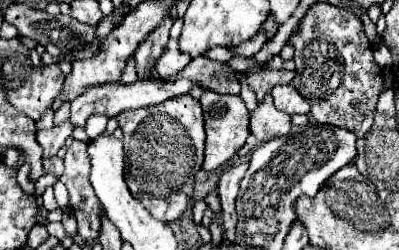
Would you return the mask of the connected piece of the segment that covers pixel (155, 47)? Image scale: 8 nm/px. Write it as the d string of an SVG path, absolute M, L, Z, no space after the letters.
M166 17L162 25L158 25L154 31L150 31L150 35L138 45L136 49L136 71L138 77L142 79L142 75L146 77L148 71L154 71L154 61L162 55L168 37L170 37L170 27L172 27L174 19Z

